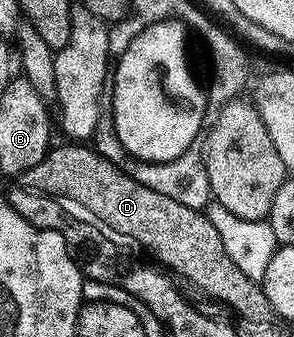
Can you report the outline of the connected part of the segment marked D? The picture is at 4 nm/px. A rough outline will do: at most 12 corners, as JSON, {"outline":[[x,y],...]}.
{"outline":[[56,144],[18,184],[143,248],[251,321],[271,308],[206,212],[90,144]]}

